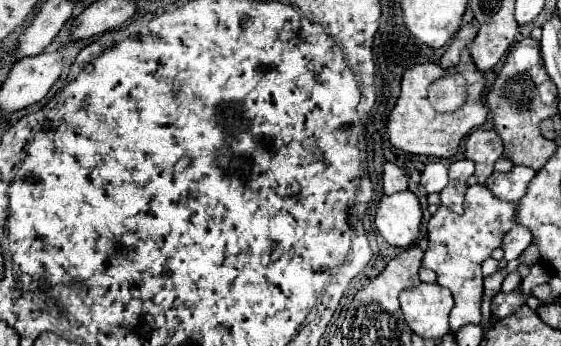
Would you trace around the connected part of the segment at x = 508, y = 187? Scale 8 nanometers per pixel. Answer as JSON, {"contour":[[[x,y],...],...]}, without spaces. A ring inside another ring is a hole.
{"contour":[[[513,166],[509,172],[493,172],[491,180],[487,180],[487,188],[491,188],[491,192],[501,198],[501,200],[509,200],[509,202],[519,202],[525,194],[527,188],[531,184],[531,180],[535,178],[537,170],[527,168],[527,166]]]}

